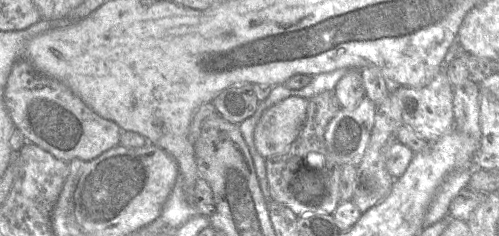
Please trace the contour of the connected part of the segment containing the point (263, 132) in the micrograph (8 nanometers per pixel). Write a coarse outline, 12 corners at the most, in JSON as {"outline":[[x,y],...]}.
{"outline":[[308,100],[267,109],[254,130],[265,159],[287,151],[306,119]]}

